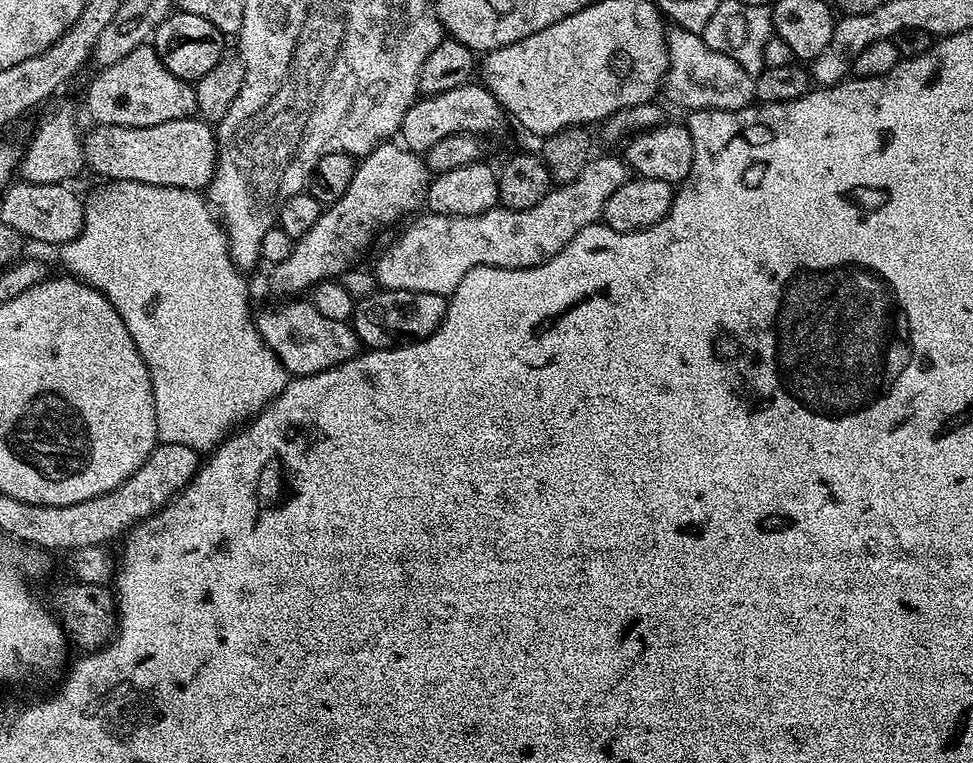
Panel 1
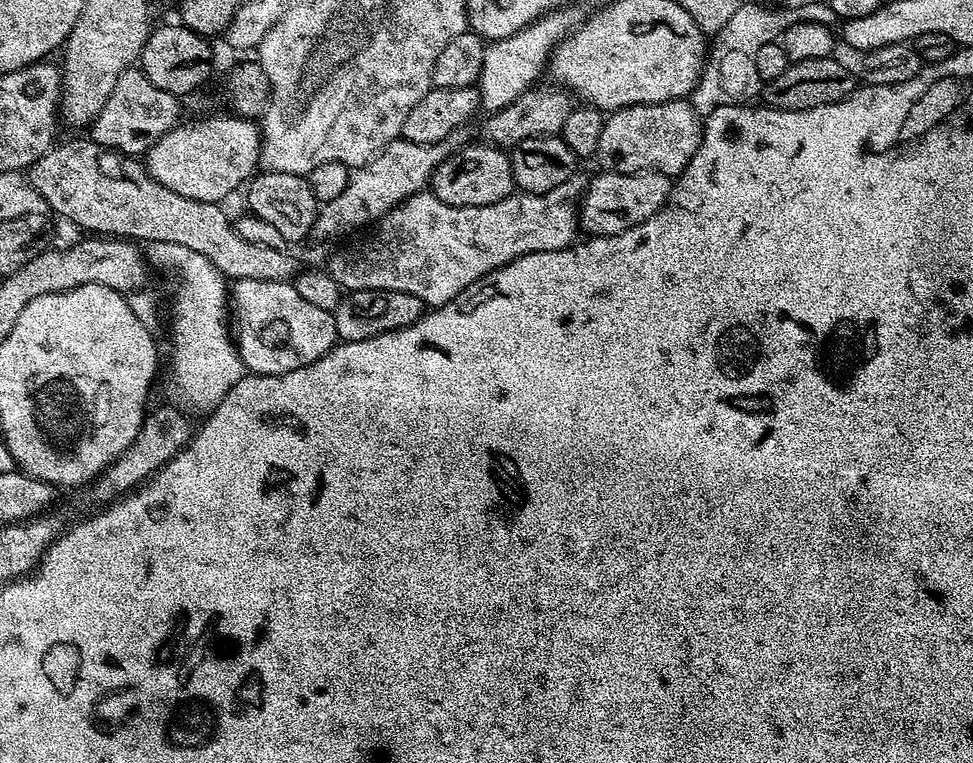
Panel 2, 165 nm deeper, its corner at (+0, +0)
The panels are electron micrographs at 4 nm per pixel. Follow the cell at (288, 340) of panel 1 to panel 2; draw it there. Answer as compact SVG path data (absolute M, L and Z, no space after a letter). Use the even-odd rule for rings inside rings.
M246 278L245 280L237 280L230 288L230 335L235 343L236 352L240 355L240 361L244 363L245 369L249 373L258 376L285 376L287 372L293 372L299 368L310 366L314 362L318 362L318 358L322 358L331 348L336 347L338 337L336 327L334 326L334 318L332 313L320 309L319 306L310 306L310 302L306 302L306 298L302 298L302 294L298 294L295 283L279 280L278 282L262 282L254 278Z

